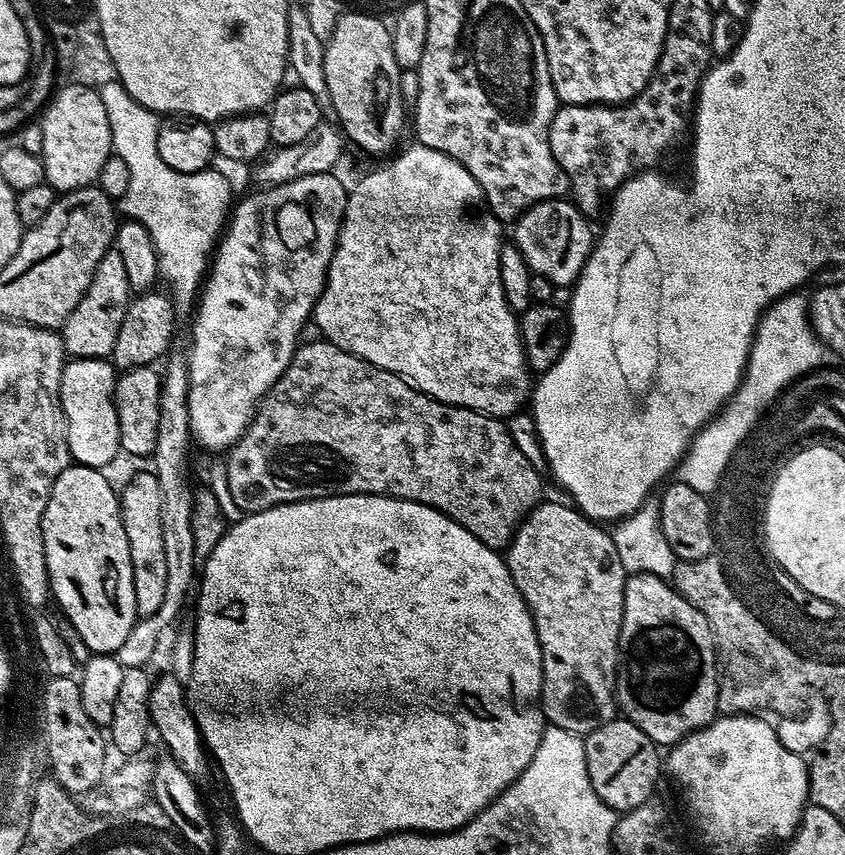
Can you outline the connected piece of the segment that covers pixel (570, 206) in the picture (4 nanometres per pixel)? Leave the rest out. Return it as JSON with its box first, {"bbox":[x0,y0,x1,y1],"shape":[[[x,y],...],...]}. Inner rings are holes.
{"bbox":[510,199,594,286],"shape":[[[571,199],[543,200],[527,208],[514,221],[513,228],[516,229],[513,230],[510,240],[518,250],[522,250],[522,258],[526,258],[526,266],[533,274],[542,278],[550,278],[550,282],[554,286],[560,286],[560,284],[571,286],[580,277],[580,271],[583,270],[584,264],[588,261],[588,255],[592,252],[594,228],[592,232],[592,228],[588,224],[591,224],[589,217],[585,216]]]}

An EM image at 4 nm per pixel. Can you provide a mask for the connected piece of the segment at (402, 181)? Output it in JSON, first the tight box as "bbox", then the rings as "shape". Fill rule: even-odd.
{"bbox":[311,142,534,416],"shape":[[[412,142],[405,152],[399,152],[395,153],[396,160],[366,173],[356,185],[351,185],[344,211],[344,223],[340,225],[340,236],[336,240],[336,249],[328,267],[328,283],[316,299],[316,308],[312,311],[311,319],[314,324],[316,320],[317,326],[320,327],[319,335],[323,339],[329,340],[331,344],[337,344],[342,350],[353,352],[358,358],[382,370],[396,373],[413,388],[441,400],[443,404],[472,408],[475,412],[483,412],[485,416],[513,416],[529,403],[534,380],[526,367],[517,313],[513,312],[506,302],[506,294],[502,290],[502,274],[498,274],[502,222],[484,203],[482,190],[478,182],[474,182],[466,166],[442,154],[442,150],[430,150],[430,146],[419,142]]]}

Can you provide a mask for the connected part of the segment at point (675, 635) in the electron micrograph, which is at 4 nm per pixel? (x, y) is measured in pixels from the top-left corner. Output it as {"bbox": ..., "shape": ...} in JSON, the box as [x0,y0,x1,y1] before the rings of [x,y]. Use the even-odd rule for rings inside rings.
{"bbox":[616,572,720,746],"shape":[[[637,572],[629,575],[624,582],[624,613],[622,614],[622,626],[620,627],[620,657],[616,663],[616,702],[619,711],[642,734],[649,736],[658,746],[671,746],[678,743],[682,737],[690,735],[702,727],[706,727],[718,716],[716,703],[718,702],[718,690],[720,681],[718,679],[718,665],[716,663],[716,639],[712,636],[710,626],[706,618],[686,598],[682,598],[680,593],[672,587],[665,577],[655,576],[654,574],[642,574]]]}

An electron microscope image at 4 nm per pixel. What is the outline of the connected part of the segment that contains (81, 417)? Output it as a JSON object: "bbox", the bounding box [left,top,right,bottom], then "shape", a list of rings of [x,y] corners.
{"bbox":[60,358,121,469],"shape":[[[72,358],[64,365],[64,369],[60,371],[60,405],[64,411],[64,421],[68,423],[68,455],[77,464],[85,464],[87,468],[107,469],[107,464],[111,462],[115,456],[121,455],[120,439],[118,438],[118,410],[116,409],[116,378],[117,369],[112,367],[111,359],[105,358]]]}

